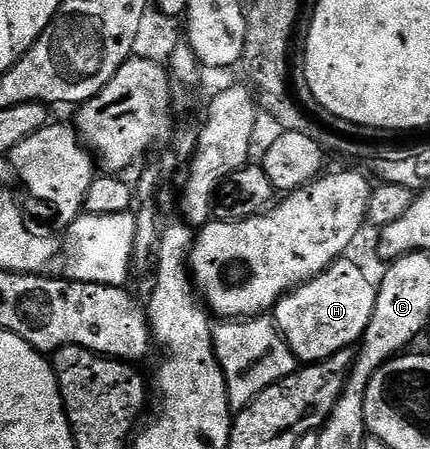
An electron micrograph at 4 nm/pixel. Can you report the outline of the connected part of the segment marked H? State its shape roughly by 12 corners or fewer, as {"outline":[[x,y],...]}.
{"outline":[[350,259],[272,310],[298,362],[356,346],[378,286]]}

